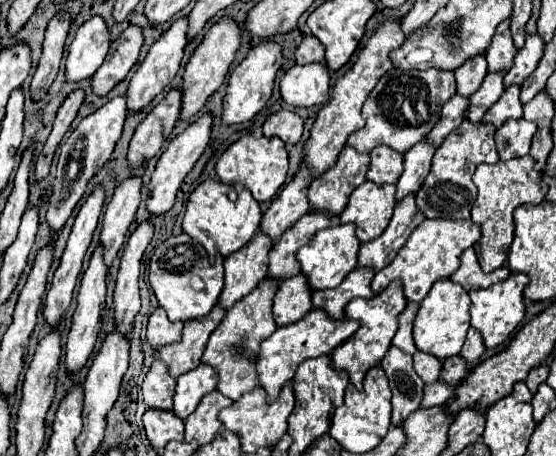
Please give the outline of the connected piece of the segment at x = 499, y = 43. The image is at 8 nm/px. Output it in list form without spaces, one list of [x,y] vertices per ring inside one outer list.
[[[502,21],[496,29],[496,35],[492,39],[492,45],[488,47],[486,61],[488,61],[488,73],[500,73],[508,71],[514,63],[516,49],[512,45],[512,35],[510,35],[510,21]]]

